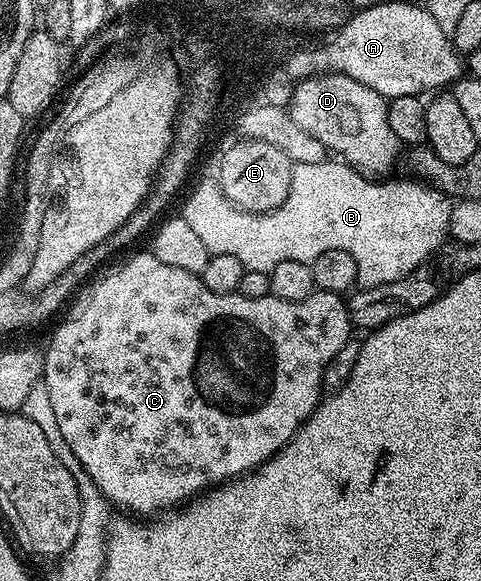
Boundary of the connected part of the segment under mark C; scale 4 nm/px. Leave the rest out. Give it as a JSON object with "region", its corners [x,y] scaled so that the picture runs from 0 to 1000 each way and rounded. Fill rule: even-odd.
{"region":[[[304,437],[277,441],[266,453],[252,454],[216,480],[200,478],[187,492],[166,499],[137,530],[141,535],[131,558],[108,573],[98,604],[87,606],[85,656],[102,670],[102,692],[110,697],[110,713],[119,716],[119,733],[127,738],[135,766],[152,773],[173,811],[193,828],[198,840],[222,857],[225,867],[233,874],[249,873],[256,878],[249,881],[270,883],[281,890],[322,890],[370,874],[459,831],[478,831],[482,824],[528,811],[570,787],[663,699],[663,664],[674,664],[680,630],[696,623],[701,608],[709,608],[709,601],[732,582],[730,570],[734,571],[721,523],[703,501],[657,497],[649,508],[634,511],[634,518],[607,522],[584,518],[565,506],[551,511],[509,511],[495,504],[453,508],[422,489],[416,475],[385,463],[360,463],[360,456],[326,449],[322,437]]]}

